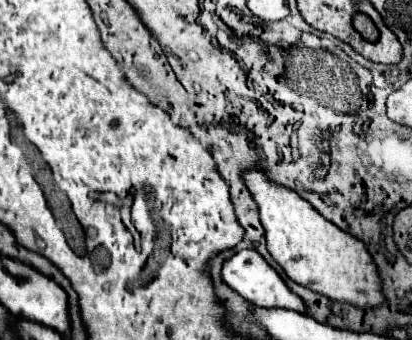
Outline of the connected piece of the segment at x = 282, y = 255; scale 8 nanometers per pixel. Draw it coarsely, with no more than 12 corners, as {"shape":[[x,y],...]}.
{"shape":[[259,168],[243,182],[291,280],[355,306],[383,302],[375,262]]}

